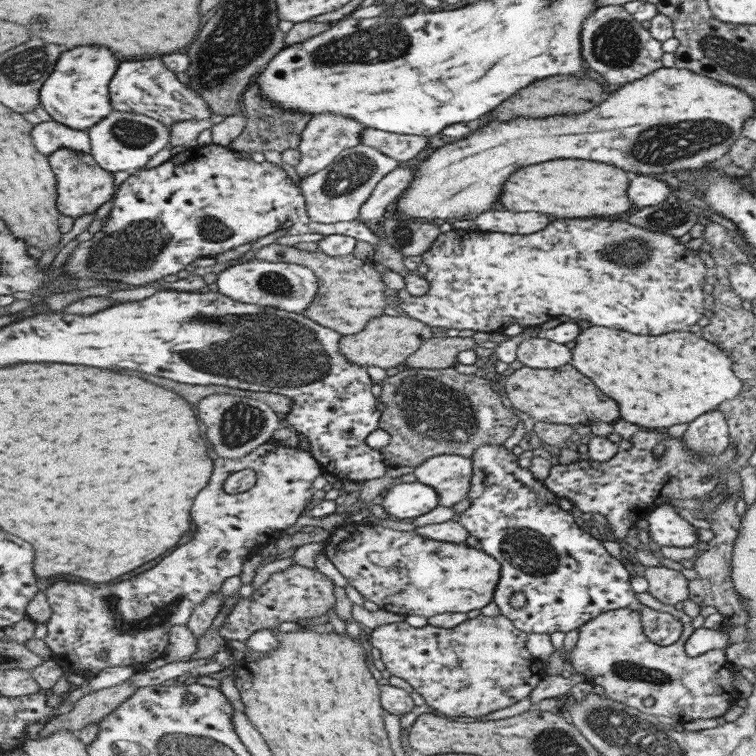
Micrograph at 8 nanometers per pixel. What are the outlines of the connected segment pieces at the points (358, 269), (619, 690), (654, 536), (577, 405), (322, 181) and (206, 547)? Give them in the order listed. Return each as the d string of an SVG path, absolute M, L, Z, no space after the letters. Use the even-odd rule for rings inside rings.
M274 242L253 253L253 259L303 264L303 266L307 266L307 270L313 270L313 272L317 274L317 284L319 284L319 286L317 286L317 294L315 294L313 302L311 302L311 306L305 311L305 316L311 318L311 320L315 320L317 324L321 324L325 326L325 328L337 330L339 334L343 334L343 337L357 334L358 332L365 330L367 324L369 324L371 320L383 316L385 310L387 310L387 306L389 306L389 304L387 304L387 290L392 286L385 283L383 270L375 267L374 258L360 260L359 258L355 258L353 254L345 256L329 256L327 253L319 250L313 252L299 250L299 248L293 247L293 245L281 245Z
M649 592L636 594L636 597L648 608L677 617L682 625L680 638L669 646L657 645L646 636L641 612L629 608L609 610L577 629L579 641L567 656L576 673L583 674L586 680L619 704L649 711L655 716L672 717L681 724L725 714L740 698L733 683L734 666L725 659L723 649L687 656L683 648L694 632L692 619L682 610L675 610L674 606L658 602Z
M671 505L655 507L647 516L649 538L659 547L675 546L685 548L697 543L697 532L685 521Z
M571 364L556 369L517 365L502 385L513 406L537 421L590 425L599 420L614 424L621 419L619 402L609 398L592 378L585 376Z
M365 144L345 150L333 163L326 166L325 170L303 180L310 220L322 224L336 224L360 219L363 203L367 202L381 179L397 167L397 160Z
M270 439L265 444L253 449L249 454L237 459L221 457L215 460L215 480L199 494L195 502L195 534L182 544L175 552L163 557L155 568L131 578L123 580L113 586L87 586L87 584L73 584L73 582L57 582L45 592L53 615L46 622L47 635L44 642L53 652L53 657L59 659L60 665L66 673L82 676L95 676L101 670L111 666L133 666L139 662L153 662L163 658L167 652L172 631L175 626L185 625L194 616L194 611L203 605L220 589L223 582L232 576L243 572L241 565L253 556L255 548L274 544L281 538L282 530L293 526L299 516L313 498L313 482L324 476L323 465L315 459L309 451L301 451L296 447L285 446L280 441ZM250 468L256 473L256 483L248 491L227 494L223 490L225 480ZM227 552L227 558L221 559L221 554Z

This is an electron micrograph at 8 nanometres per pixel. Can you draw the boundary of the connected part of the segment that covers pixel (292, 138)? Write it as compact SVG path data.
M256 78L245 92L243 102L248 122L243 133L230 145L235 151L249 154L277 151L282 154L285 150L298 149L305 126L309 124L309 120L312 120L311 117L299 113L291 114L290 111L273 107L260 96L260 88Z

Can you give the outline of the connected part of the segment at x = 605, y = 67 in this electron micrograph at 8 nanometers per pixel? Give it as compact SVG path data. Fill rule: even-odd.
M623 5L603 6L597 9L593 15L587 17L585 23L583 23L582 46L583 58L585 58L588 66L597 74L599 73L605 83L613 89L627 85L635 80L641 80L661 68L659 42L653 38L651 31L648 28L643 28L640 22L635 20L635 17L631 16L631 13Z

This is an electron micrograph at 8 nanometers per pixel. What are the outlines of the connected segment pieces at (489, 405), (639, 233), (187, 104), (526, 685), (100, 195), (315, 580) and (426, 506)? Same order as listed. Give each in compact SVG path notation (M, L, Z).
M407 368L398 369L397 374L386 377L382 382L380 401L387 408L383 410L380 428L390 435L390 442L381 450L389 466L416 467L426 460L441 454L455 453L459 456L471 457L487 444L501 446L505 444L521 419L505 404L499 392L495 392L493 382L480 373L468 375L459 369Z
M599 217L592 218L569 218L569 220L553 220L543 232L537 232L535 236L517 236L517 234L503 234L503 232L481 232L479 231L457 231L444 228L441 236L435 240L435 244L422 255L423 263L427 264L428 271L425 279L431 283L431 290L425 296L413 296L407 292L406 288L398 288L395 296L400 310L407 316L419 320L429 326L440 326L443 330L453 328L453 330L475 330L475 332L495 333L501 332L504 328L509 328L511 324L520 324L525 327L539 327L540 324L549 322L551 318L557 316L568 316L571 320L586 320L594 326L607 326L609 328L619 328L619 330L629 330L635 334L665 334L673 330L685 330L687 326L693 326L705 310L703 302L703 290L701 286L705 284L705 274L707 268L703 266L697 250L689 250L683 244L677 242L673 235L654 232L647 228L640 228L635 224L630 224L627 220L602 220Z
M143 60L143 62L121 62L114 80L111 82L112 103L118 112L135 112L151 116L166 126L177 121L208 119L213 116L210 107L190 86L177 80L175 71L167 68L163 60Z
M503 614L495 617L479 615L467 619L457 628L427 624L413 628L407 622L379 626L369 632L371 644L381 652L381 660L391 675L398 676L419 691L434 712L450 718L487 716L496 710L513 706L527 698L546 676L543 663L527 650L527 632L515 627Z
M63 148L50 156L50 163L58 177L58 208L61 216L76 219L93 214L116 195L113 172L101 168L92 154Z
M293 564L282 572L272 574L250 597L241 597L220 628L220 636L227 641L235 640L245 644L264 629L277 632L277 626L283 622L296 623L299 620L321 618L337 606L335 586L334 581L318 569Z
M416 480L393 485L383 498L387 512L400 519L415 519L429 514L441 504L437 489Z

